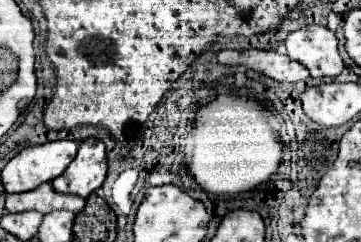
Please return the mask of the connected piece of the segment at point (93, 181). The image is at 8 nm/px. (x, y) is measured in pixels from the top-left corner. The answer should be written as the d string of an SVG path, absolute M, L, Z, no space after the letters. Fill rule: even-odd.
M88 137L82 141L66 173L62 173L62 177L56 177L52 185L58 193L72 193L80 195L82 199L88 199L90 193L102 187L106 179L106 169L108 169L108 159L102 139Z

